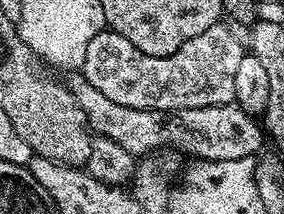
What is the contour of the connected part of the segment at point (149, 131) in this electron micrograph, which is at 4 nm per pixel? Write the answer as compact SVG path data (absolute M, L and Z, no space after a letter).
M82 78L71 81L70 87L72 97L88 119L89 129L97 136L105 136L118 142L118 146L126 146L126 150L130 150L137 158L156 154L161 150L171 150L185 157L197 156L195 159L200 162L224 162L227 159L255 157L256 151L263 146L264 140L266 141L261 121L243 112L235 103L182 110L165 118L158 112L118 106L116 102L110 102L106 94L94 90L94 86L90 86L90 82Z

